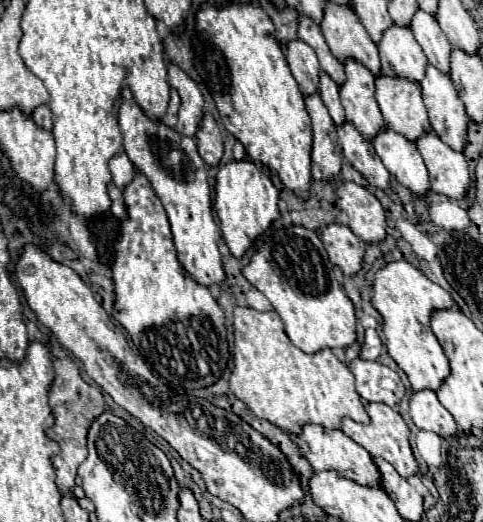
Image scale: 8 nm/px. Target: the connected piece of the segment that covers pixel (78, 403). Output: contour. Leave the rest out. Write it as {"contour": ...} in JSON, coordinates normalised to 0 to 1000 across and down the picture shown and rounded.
{"contour":[[[112,688],[112,730],[99,745],[99,776],[112,799],[112,814],[95,822],[99,841],[116,845],[124,852],[124,868],[108,875],[108,891],[116,898],[116,929],[128,944],[128,952],[149,952],[149,933],[157,929],[157,898],[178,879],[178,830],[199,799],[215,791],[215,757],[207,745],[182,738],[166,722],[161,699],[145,688]]]}

